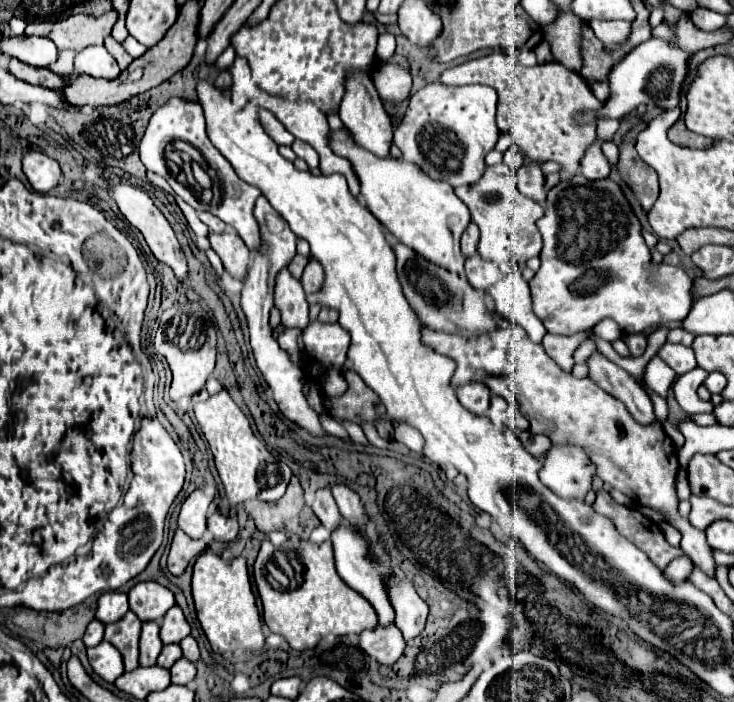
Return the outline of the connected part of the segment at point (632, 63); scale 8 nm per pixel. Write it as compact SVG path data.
M650 38L642 44L638 44L634 50L630 50L610 72L610 100L604 104L602 110L594 114L582 116L582 122L598 120L602 116L608 118L622 118L624 114L632 112L638 108L638 104L648 102L658 108L674 108L678 106L678 96L680 96L680 86L686 76L686 62L688 54L676 48L674 44L668 44L660 38Z

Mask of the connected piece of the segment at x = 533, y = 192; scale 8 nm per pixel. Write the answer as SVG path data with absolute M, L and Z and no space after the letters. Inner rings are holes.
M532 162L532 164L520 166L514 174L516 174L516 180L518 180L518 190L524 196L528 196L528 198L532 198L536 202L546 198L546 192L544 192L544 174L540 170L540 164Z

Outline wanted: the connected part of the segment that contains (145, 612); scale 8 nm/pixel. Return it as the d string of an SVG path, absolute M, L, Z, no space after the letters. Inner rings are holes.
M140 582L130 592L130 610L142 622L162 622L164 614L176 604L174 594L158 582Z

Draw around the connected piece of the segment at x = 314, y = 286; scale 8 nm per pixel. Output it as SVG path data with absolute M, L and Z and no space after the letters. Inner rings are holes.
M310 260L308 266L304 268L304 274L302 274L302 286L304 286L304 292L306 294L314 294L318 292L318 288L322 288L322 280L324 280L324 270L322 266L318 264L318 260Z

